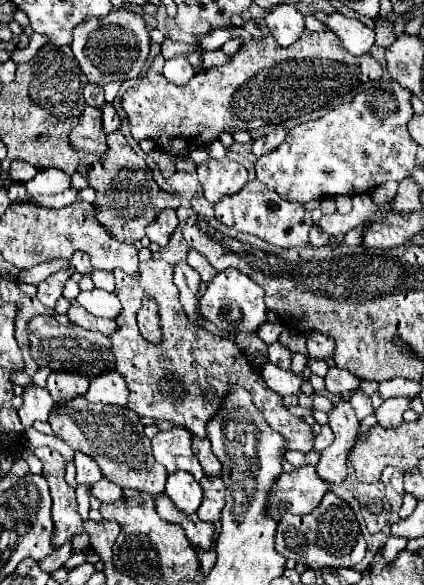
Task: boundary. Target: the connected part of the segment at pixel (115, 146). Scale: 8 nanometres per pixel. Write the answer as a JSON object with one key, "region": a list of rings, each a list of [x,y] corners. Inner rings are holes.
{"region":[[[120,130],[108,134],[106,146],[108,148],[102,156],[98,156],[94,162],[86,164],[88,186],[96,190],[94,218],[118,242],[134,244],[136,240],[142,240],[144,226],[152,224],[162,210],[178,206],[178,198],[174,194],[162,192],[156,186],[156,182],[152,180],[152,174],[148,172],[150,168],[138,154],[134,154],[134,150],[128,146],[128,142]]]}

